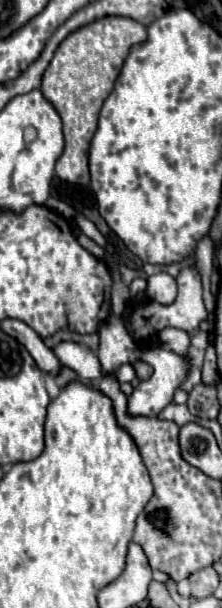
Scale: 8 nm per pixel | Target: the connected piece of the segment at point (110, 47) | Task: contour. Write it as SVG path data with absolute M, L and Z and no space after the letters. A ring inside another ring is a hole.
M107 16L79 28L59 44L47 72L43 74L41 92L55 106L63 120L65 148L55 166L55 172L61 180L89 186L89 144L97 130L101 104L111 94L131 46L143 42L147 42L147 28L143 24L123 16Z

